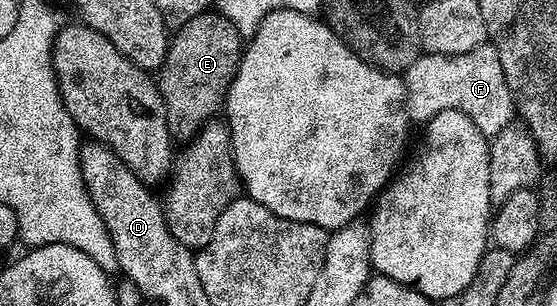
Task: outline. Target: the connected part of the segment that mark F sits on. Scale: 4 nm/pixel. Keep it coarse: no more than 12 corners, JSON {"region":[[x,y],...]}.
{"region":[[497,49],[420,54],[407,112],[460,111],[490,137],[517,115]]}

